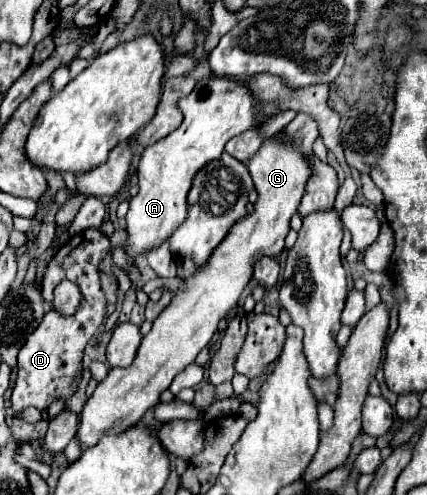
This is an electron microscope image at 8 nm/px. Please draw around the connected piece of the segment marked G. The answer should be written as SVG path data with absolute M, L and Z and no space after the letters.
M298 113L281 132L277 132L273 138L267 138L261 144L261 148L249 158L247 168L251 172L251 178L253 178L257 194L259 194L255 212L251 216L245 216L241 222L237 222L237 226L233 226L233 230L225 238L225 242L221 242L221 246L217 246L217 250L213 252L213 258L209 260L209 266L205 266L205 270L195 270L195 274L191 278L183 278L183 290L179 294L175 294L173 300L169 302L169 306L157 316L151 332L141 340L141 346L137 350L133 364L127 368L111 368L107 378L97 384L95 392L87 398L87 402L83 406L81 422L79 422L79 428L75 434L75 438L79 440L79 444L83 448L95 446L95 442L111 430L119 432L119 430L125 430L125 428L137 424L143 418L143 414L159 402L159 394L169 388L171 380L185 366L195 362L197 354L209 344L209 340L213 338L213 334L217 330L219 320L227 316L227 312L237 304L243 288L249 284L251 274L253 274L253 264L263 256L281 254L285 236L289 232L289 220L297 212L297 208L301 204L301 196L307 188L307 182L313 176L311 146L317 138L319 138L317 122L309 114Z

